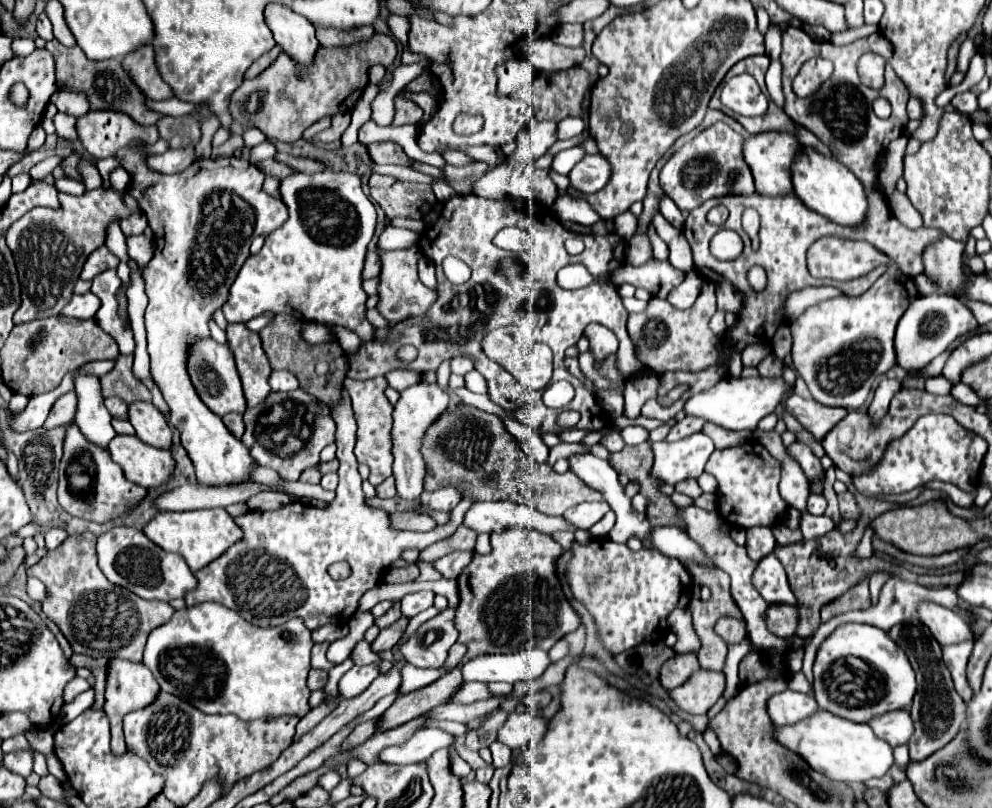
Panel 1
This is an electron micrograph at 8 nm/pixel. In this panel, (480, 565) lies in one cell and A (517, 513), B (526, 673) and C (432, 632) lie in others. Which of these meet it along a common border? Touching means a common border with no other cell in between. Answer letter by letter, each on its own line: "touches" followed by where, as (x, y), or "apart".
A: touches (522, 527)
B: touches (505, 653)
C: touches (455, 624)

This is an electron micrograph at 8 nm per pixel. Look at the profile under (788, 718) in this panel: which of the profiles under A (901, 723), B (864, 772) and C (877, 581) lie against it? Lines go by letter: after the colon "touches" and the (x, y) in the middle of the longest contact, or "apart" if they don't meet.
A: apart
B: touches (797, 722)
C: apart

